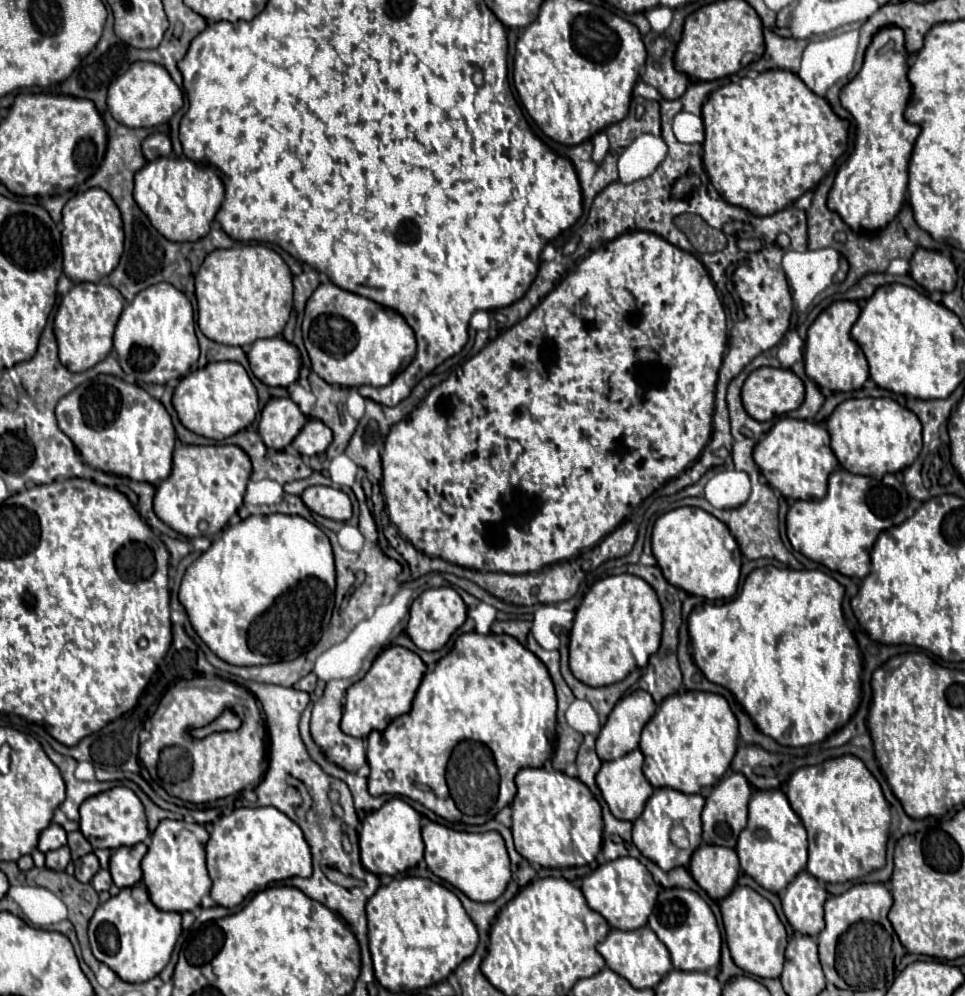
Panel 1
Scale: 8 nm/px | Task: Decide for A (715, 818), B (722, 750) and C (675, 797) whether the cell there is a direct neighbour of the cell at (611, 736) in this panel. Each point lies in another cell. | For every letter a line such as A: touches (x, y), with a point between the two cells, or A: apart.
A: apart
B: touches (644, 726)
C: apart

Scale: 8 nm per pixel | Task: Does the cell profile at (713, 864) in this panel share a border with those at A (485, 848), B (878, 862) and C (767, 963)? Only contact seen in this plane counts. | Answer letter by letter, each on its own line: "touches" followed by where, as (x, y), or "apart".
A: apart
B: apart
C: touches (729, 893)

